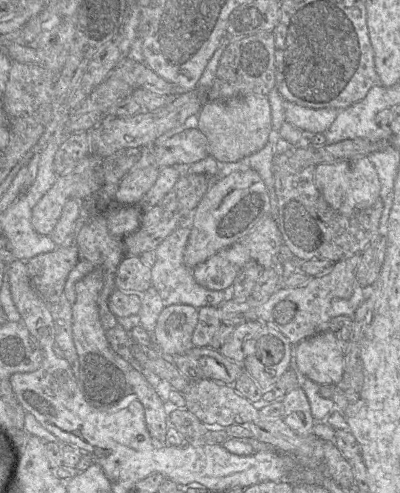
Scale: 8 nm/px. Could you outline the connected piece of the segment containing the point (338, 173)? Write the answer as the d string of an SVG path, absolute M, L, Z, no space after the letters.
M368 157L317 164L314 182L326 202L343 215L354 215L359 210L371 207L380 200L380 180Z

